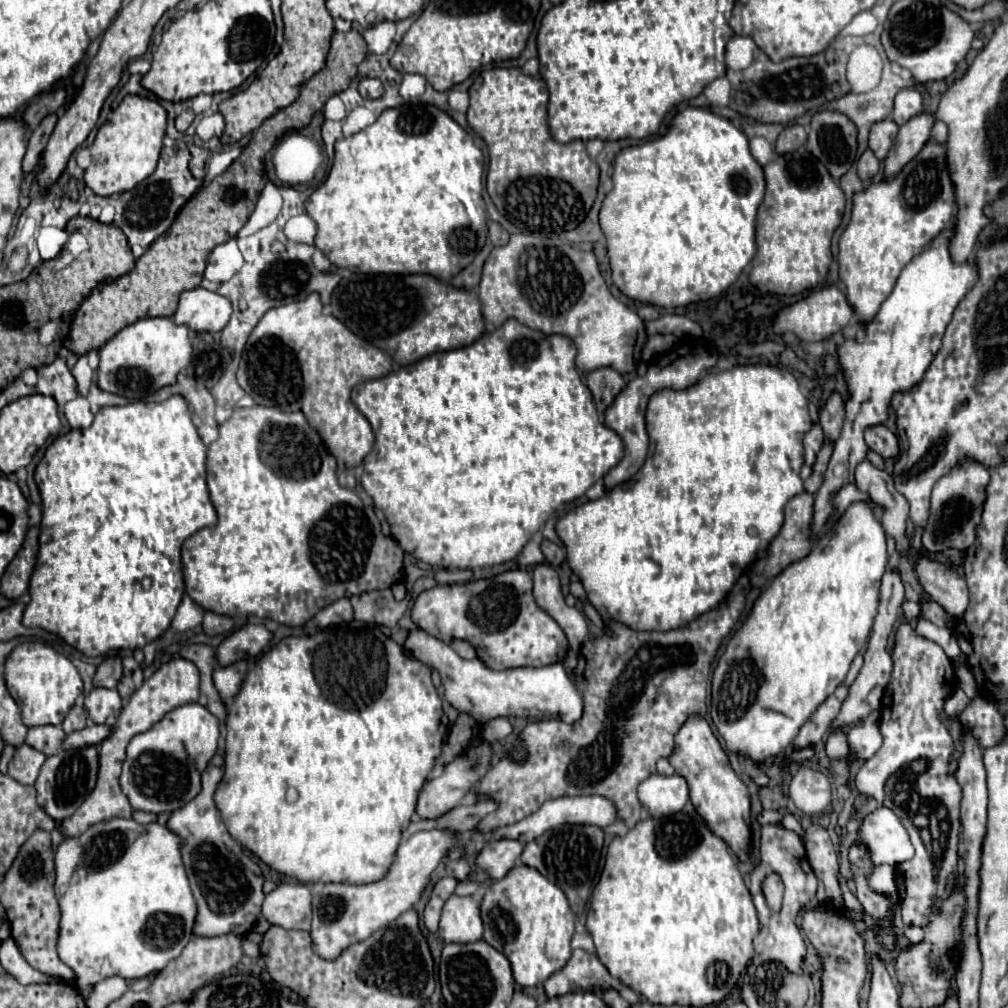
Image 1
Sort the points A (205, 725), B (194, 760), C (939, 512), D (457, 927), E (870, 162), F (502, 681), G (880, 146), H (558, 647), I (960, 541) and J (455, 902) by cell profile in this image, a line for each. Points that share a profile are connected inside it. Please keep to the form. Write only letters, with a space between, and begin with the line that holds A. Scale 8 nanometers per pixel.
A B
C I
D J
E
F
G
H

